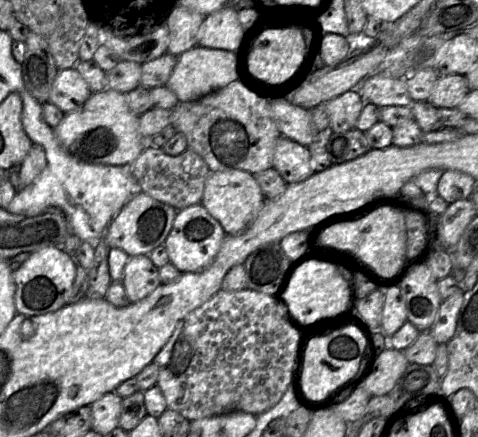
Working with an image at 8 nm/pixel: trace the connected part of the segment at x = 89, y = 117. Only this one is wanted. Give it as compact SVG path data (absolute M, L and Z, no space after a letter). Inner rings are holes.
M110 88L94 92L78 109L65 113L62 121L54 128L63 149L73 158L88 164L131 165L146 147L139 128L139 116L133 114L126 102L126 94Z

